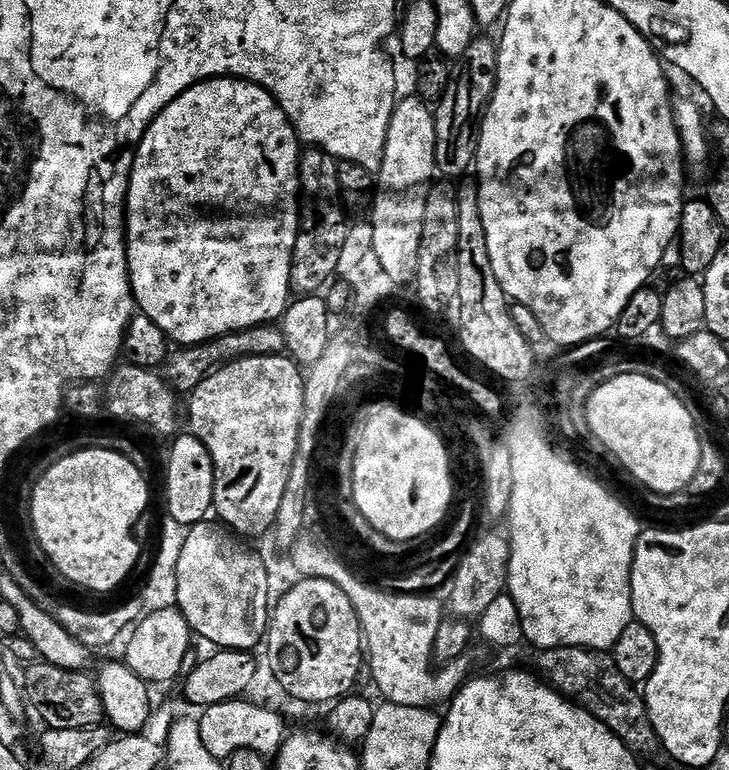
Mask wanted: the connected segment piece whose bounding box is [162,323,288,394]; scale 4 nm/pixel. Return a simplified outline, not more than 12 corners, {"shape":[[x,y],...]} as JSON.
{"shape":[[259,324],[180,346],[162,365],[172,391],[190,394],[217,368],[284,356],[283,327]]}

